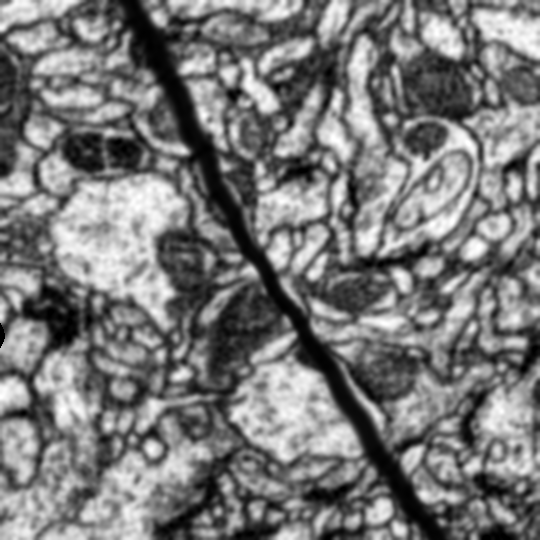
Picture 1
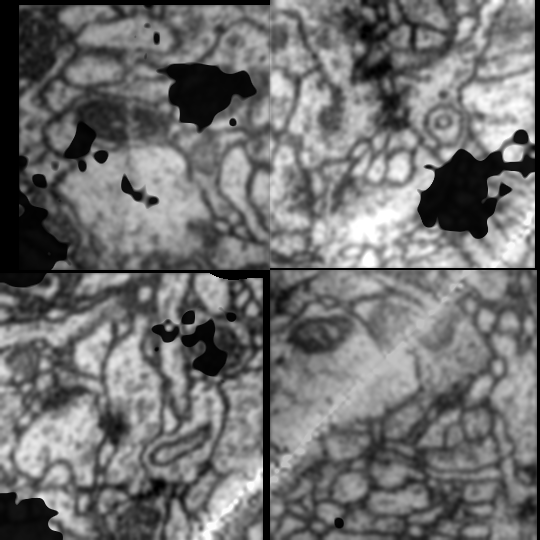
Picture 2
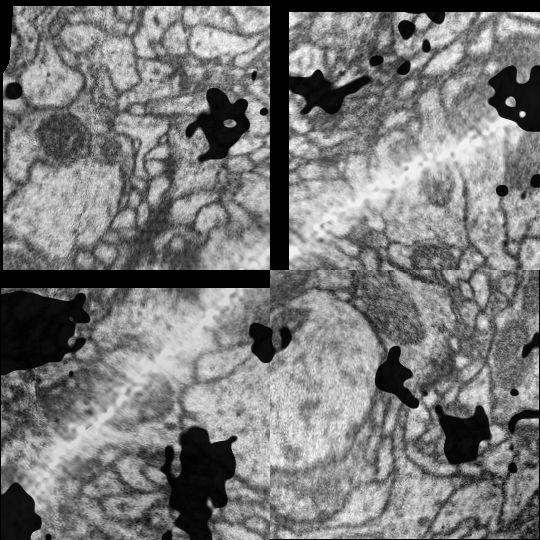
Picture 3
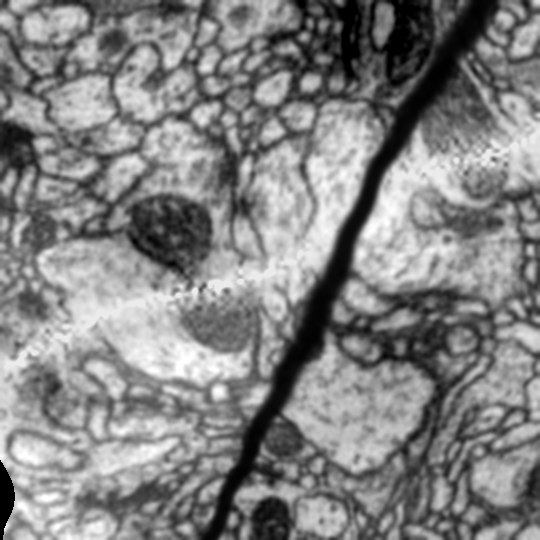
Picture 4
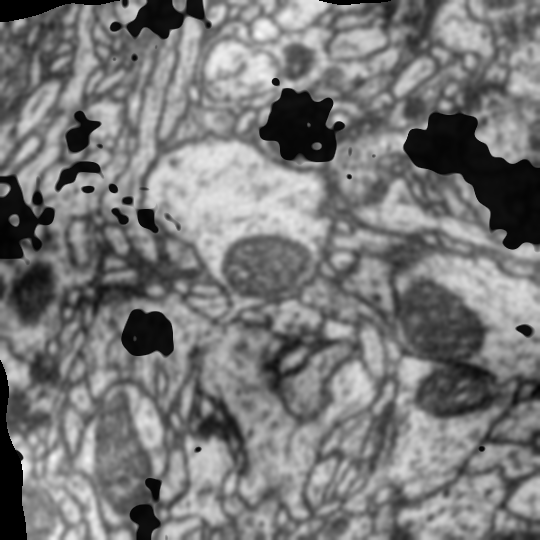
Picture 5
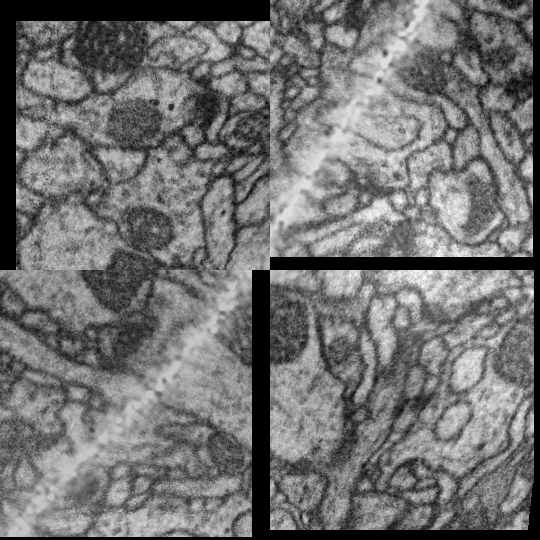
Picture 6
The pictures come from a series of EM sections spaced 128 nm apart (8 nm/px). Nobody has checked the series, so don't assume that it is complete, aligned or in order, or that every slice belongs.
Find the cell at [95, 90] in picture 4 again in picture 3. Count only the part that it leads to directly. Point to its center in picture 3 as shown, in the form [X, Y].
[48, 81]

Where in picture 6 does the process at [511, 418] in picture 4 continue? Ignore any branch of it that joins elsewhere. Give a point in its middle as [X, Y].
[429, 496]

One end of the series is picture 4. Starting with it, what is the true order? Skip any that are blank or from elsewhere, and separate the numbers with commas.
4, 5, 6, 1, 2, 3

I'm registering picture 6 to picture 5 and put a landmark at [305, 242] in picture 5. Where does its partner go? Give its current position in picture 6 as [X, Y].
[224, 346]

